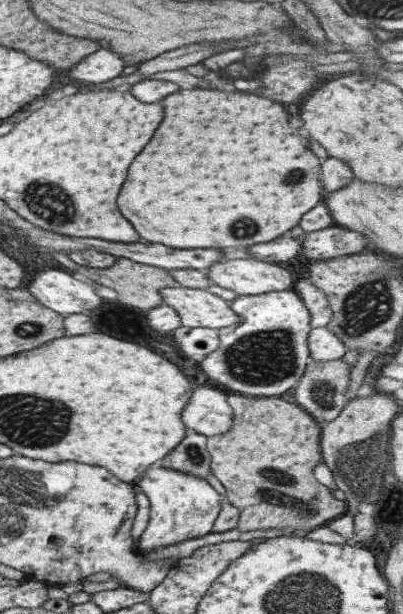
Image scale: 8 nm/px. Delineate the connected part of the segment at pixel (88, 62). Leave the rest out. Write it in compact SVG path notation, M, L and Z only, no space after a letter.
M97 50L93 54L85 56L81 60L81 64L77 62L75 66L72 66L68 75L84 84L99 84L99 82L107 82L107 80L119 76L121 68L123 68L123 62L119 60L119 56L115 52Z

